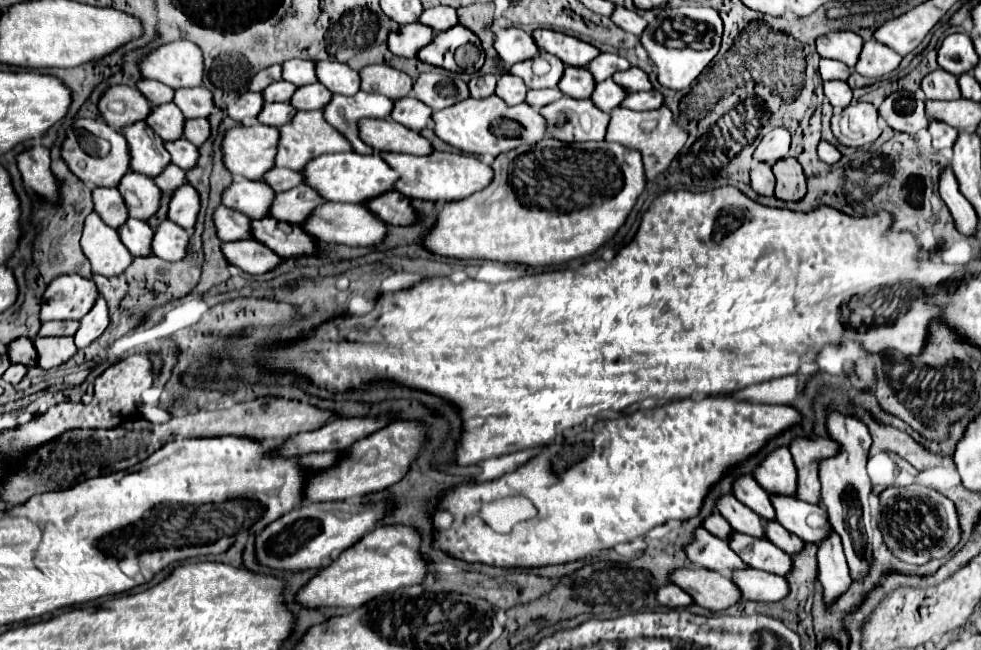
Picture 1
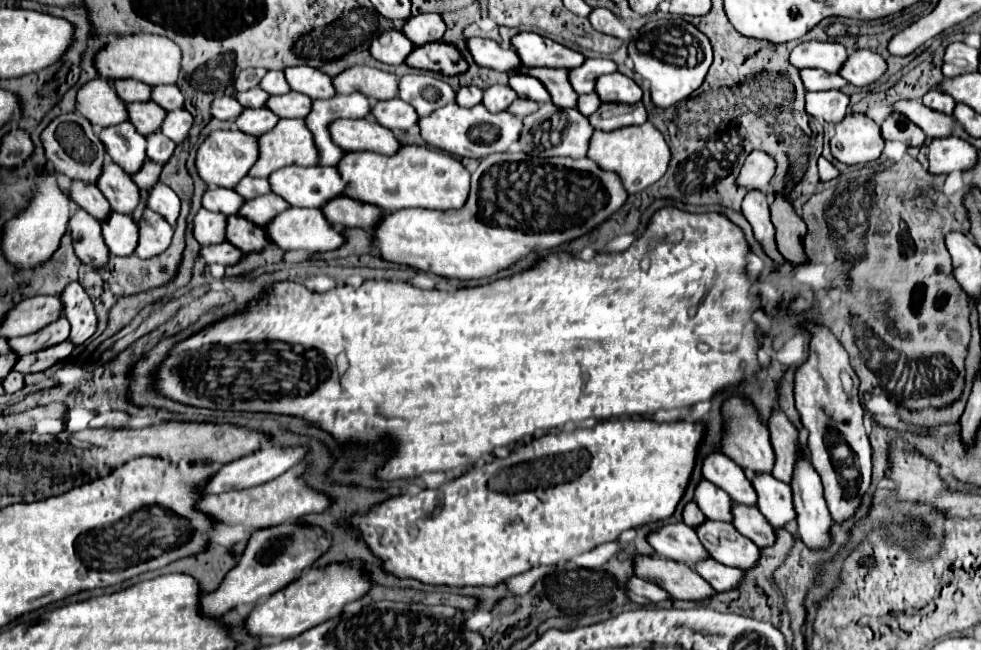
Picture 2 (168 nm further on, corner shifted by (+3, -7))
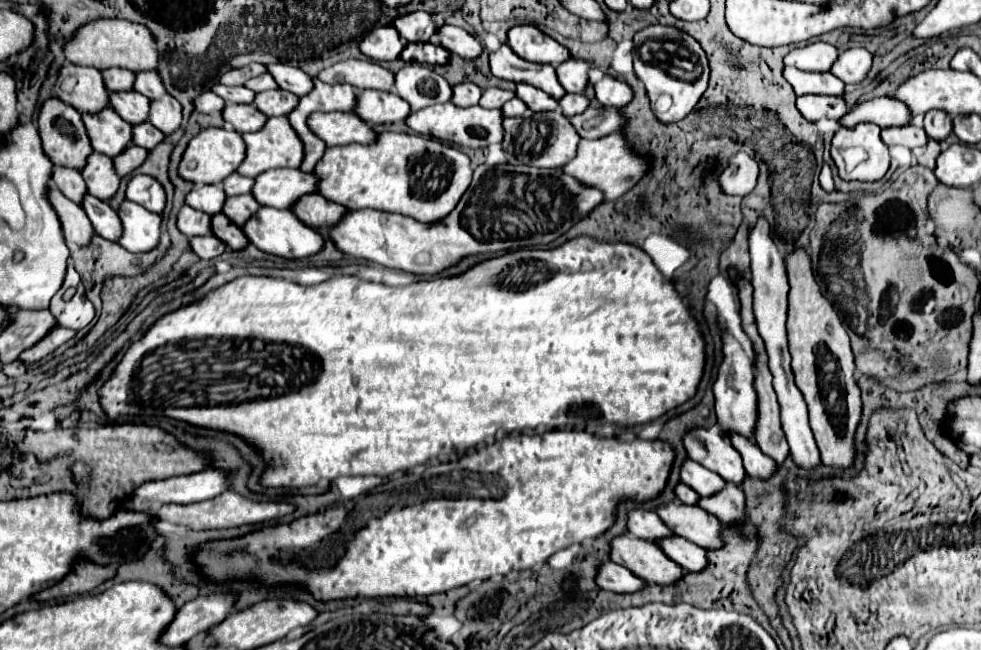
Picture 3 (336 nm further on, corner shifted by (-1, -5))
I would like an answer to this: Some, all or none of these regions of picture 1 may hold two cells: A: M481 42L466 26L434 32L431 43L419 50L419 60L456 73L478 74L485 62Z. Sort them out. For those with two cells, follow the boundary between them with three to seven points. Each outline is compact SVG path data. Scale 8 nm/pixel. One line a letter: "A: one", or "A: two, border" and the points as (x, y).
A: one

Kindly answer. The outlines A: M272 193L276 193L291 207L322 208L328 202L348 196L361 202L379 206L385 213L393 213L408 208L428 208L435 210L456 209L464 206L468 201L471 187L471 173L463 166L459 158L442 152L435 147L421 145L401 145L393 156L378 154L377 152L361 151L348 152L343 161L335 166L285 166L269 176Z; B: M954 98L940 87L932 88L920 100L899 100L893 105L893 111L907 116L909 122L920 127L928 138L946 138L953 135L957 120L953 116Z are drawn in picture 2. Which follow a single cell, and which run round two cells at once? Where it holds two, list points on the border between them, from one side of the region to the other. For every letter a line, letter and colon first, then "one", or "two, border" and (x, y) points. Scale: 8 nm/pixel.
A: two, border (337, 167), (347, 184), (345, 194)
B: two, border (922, 102), (933, 109), (952, 115)

